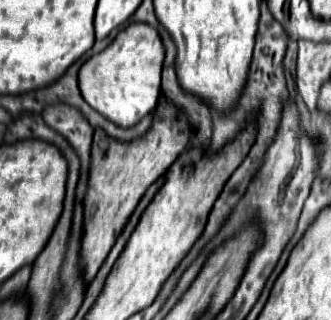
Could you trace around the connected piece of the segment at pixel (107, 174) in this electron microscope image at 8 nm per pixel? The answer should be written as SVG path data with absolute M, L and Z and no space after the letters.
M160 101L150 133L132 143L118 143L102 133L94 133L92 143L92 161L90 161L90 177L88 191L84 195L84 233L82 233L82 253L80 253L80 279L84 287L94 281L102 261L108 257L114 241L126 227L126 221L132 217L138 201L146 193L146 189L162 177L170 165L178 159L178 155L188 145L188 123L186 117L176 119L176 109Z

